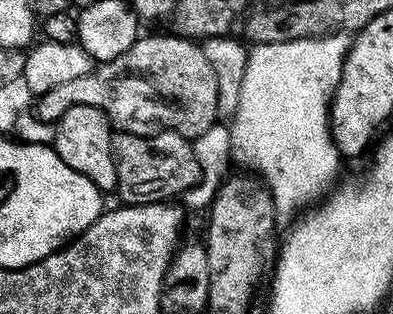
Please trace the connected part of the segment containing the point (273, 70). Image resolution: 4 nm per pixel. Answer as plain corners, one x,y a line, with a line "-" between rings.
331,34
328,38
290,40
265,46
256,44
248,51
246,77
242,79
242,96
238,96
238,108
230,122
232,156
237,163
240,161
242,165
253,166
257,170
253,171
272,195
277,215
294,213
296,206
314,201
337,181
336,173
340,170
342,155
332,139
328,107
332,104
332,94
342,76
344,57
348,55
349,45
349,35

